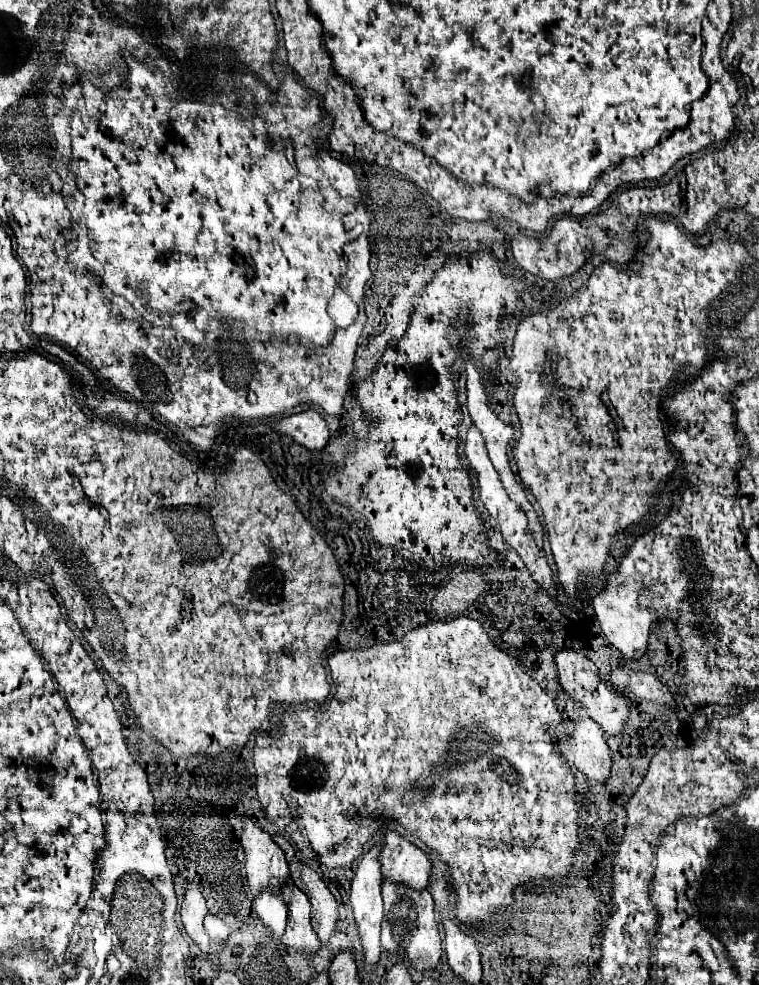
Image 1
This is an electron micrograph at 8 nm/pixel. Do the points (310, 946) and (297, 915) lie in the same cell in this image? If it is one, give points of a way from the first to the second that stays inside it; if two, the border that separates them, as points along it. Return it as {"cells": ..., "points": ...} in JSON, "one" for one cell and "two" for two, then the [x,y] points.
{"cells":"one","points":[[307,930]]}

